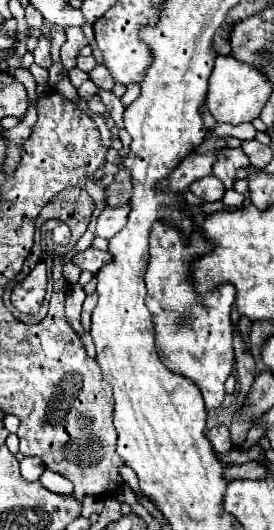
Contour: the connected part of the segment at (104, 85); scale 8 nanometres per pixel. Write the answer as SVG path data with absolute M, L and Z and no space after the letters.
M99 63L91 72L89 72L89 78L98 86L98 88L104 90L111 91L115 85L107 68Z

